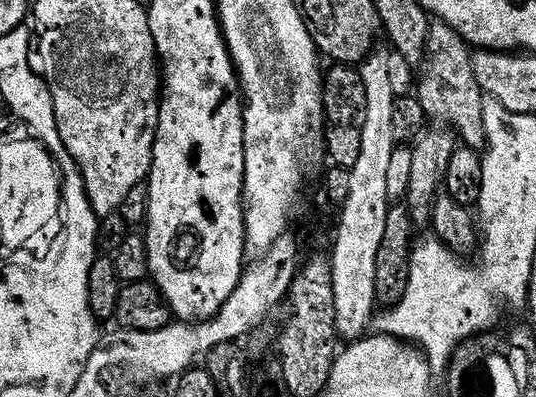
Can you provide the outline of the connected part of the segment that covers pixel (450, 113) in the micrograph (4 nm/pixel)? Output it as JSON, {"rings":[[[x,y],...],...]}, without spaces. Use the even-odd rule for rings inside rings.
{"rings":[[[434,20],[427,28],[425,57],[416,78],[416,97],[427,119],[445,124],[467,146],[481,147],[486,141],[487,115],[482,115],[484,95],[472,76],[468,43],[446,22]]]}

